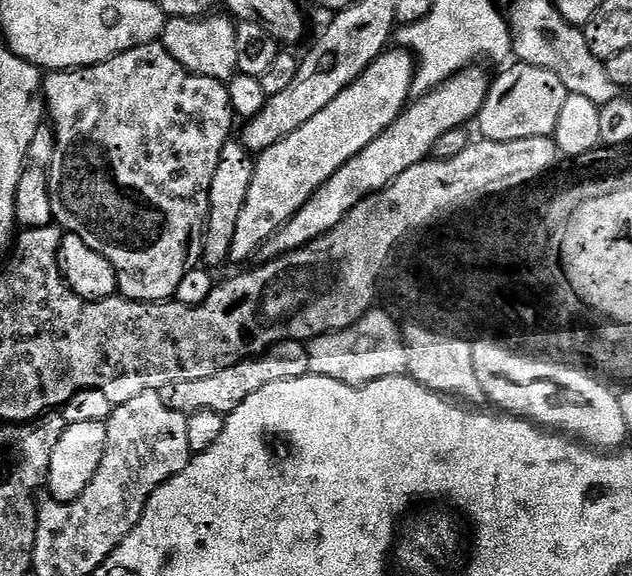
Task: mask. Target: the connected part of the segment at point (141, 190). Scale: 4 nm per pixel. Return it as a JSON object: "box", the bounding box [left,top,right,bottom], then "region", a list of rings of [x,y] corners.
{"box":[44,41,236,302],"region":[[[156,41],[149,42],[143,46],[137,46],[128,52],[120,52],[116,56],[112,56],[108,60],[104,60],[95,66],[83,66],[77,70],[56,70],[47,73],[44,78],[44,106],[48,111],[48,118],[53,125],[54,135],[56,136],[54,159],[50,162],[50,179],[48,180],[54,222],[57,223],[65,233],[80,236],[80,240],[84,240],[84,244],[88,244],[88,248],[92,248],[92,252],[100,252],[100,256],[104,256],[104,260],[108,260],[108,264],[112,264],[112,268],[116,272],[116,280],[118,281],[118,294],[121,295],[121,297],[130,298],[134,302],[165,302],[173,299],[180,288],[180,280],[184,280],[184,276],[188,276],[188,272],[199,269],[200,263],[202,262],[202,244],[206,233],[206,217],[210,211],[212,178],[216,173],[217,164],[220,162],[221,150],[224,148],[226,142],[231,141],[233,134],[230,133],[234,130],[234,122],[236,123],[236,115],[232,108],[232,100],[230,99],[227,83],[217,82],[214,78],[188,72],[184,68],[184,64],[180,64],[168,53],[161,41]]]}

